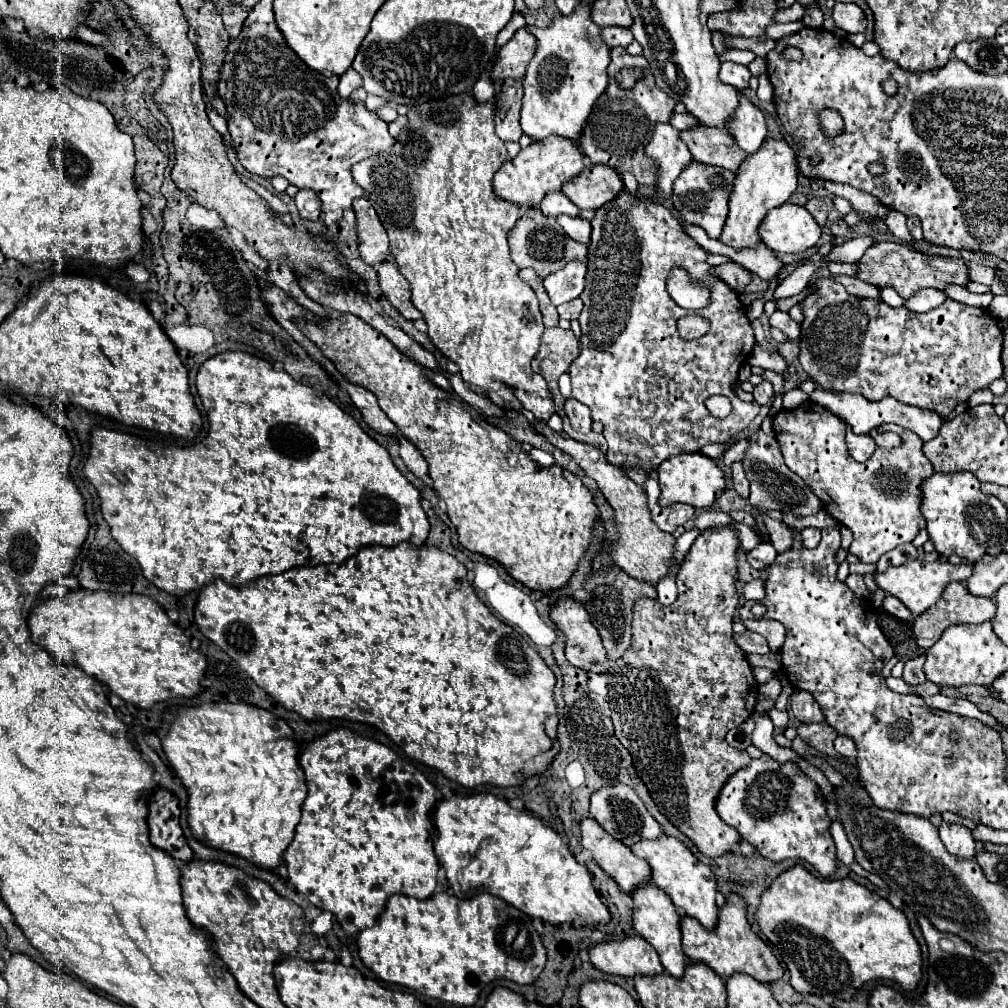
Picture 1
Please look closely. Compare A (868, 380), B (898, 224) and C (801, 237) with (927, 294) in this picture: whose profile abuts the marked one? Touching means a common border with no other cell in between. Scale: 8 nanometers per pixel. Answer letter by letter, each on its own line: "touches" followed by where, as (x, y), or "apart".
A: touches (924, 311)
B: apart
C: apart

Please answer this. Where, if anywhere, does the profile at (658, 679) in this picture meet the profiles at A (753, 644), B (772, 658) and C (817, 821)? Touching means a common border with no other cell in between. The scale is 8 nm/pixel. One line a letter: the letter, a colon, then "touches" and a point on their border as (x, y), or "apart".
A: touches (738, 645)
B: touches (748, 662)
C: touches (716, 797)

